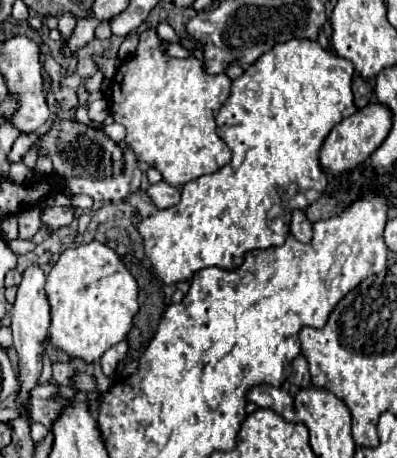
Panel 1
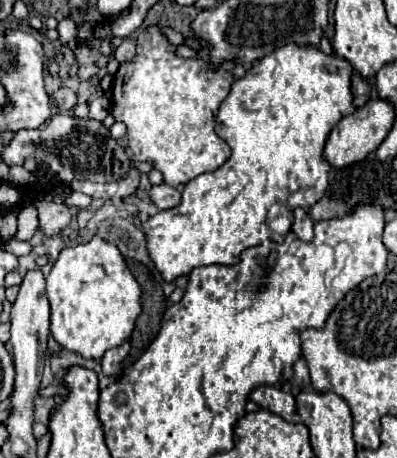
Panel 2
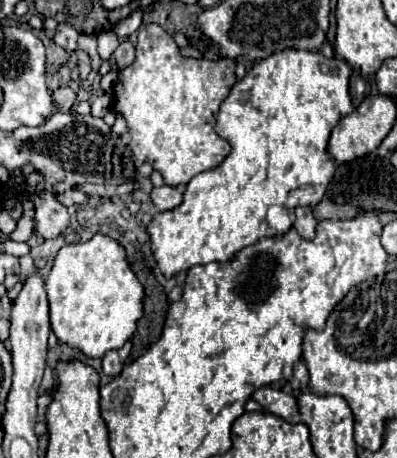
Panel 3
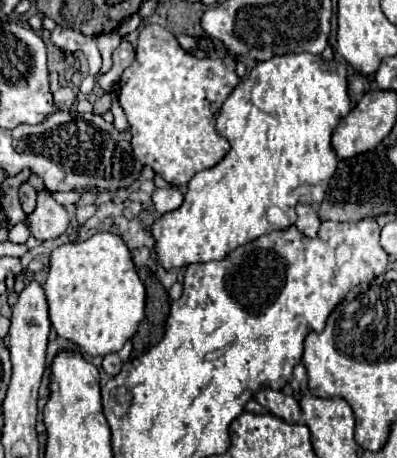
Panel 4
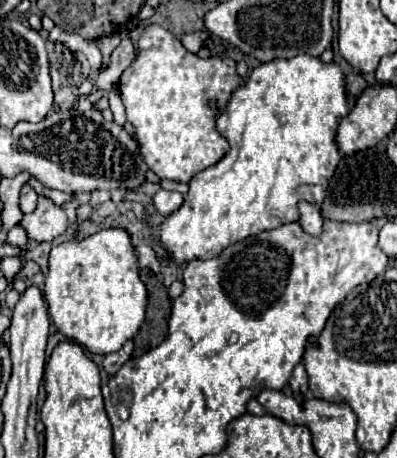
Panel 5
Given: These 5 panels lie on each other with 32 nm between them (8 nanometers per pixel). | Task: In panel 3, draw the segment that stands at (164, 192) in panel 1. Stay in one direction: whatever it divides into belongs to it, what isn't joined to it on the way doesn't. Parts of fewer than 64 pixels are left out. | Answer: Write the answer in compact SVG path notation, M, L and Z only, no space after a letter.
M162 186L162 188L154 188L152 190L152 202L156 204L158 212L166 212L166 210L174 210L180 202L182 202L182 192L178 188L172 186Z

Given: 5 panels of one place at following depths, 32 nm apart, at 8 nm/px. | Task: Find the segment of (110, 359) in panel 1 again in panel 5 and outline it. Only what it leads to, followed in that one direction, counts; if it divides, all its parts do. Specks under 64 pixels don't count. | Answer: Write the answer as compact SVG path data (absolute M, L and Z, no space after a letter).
M128 340L118 352L112 352L112 354L106 354L106 358L104 358L104 370L110 374L110 376L114 376L120 368L122 368L122 364L130 358L130 354L132 354L132 340Z

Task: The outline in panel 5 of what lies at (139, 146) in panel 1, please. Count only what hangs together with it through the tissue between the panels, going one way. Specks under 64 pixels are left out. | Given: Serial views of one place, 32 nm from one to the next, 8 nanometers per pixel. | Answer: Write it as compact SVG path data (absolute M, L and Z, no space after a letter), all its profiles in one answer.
M148 26L138 40L138 56L124 70L118 90L126 108L126 118L134 126L134 136L140 144L148 168L166 180L190 182L190 178L204 168L216 164L228 152L228 140L218 134L216 118L220 108L230 100L232 92L242 86L242 78L236 74L236 62L232 58L198 58L188 52L182 42L162 26Z

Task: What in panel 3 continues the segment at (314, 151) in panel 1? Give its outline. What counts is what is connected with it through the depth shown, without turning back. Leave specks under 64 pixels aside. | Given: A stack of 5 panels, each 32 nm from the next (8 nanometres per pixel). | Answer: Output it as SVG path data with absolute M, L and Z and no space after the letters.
M284 50L256 62L252 70L238 80L222 102L216 118L216 134L228 140L232 148L230 154L222 164L196 174L188 182L184 202L178 208L160 212L148 224L154 258L166 276L178 274L180 270L188 270L196 264L232 260L240 248L254 244L264 236L272 236L274 230L266 222L266 210L272 204L286 208L294 218L296 206L316 206L322 200L336 170L336 162L328 152L330 132L342 116L354 110L348 94L348 78L350 66L344 60L324 58L320 52Z

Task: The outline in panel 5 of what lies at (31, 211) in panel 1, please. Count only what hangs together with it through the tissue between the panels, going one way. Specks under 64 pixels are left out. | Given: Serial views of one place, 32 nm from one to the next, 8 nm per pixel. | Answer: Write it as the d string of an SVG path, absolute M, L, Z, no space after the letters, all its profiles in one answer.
M14 226L14 228L8 232L8 236L6 236L6 242L8 242L10 246L26 248L26 244L28 244L28 236L26 236L24 228L20 228L20 226Z

